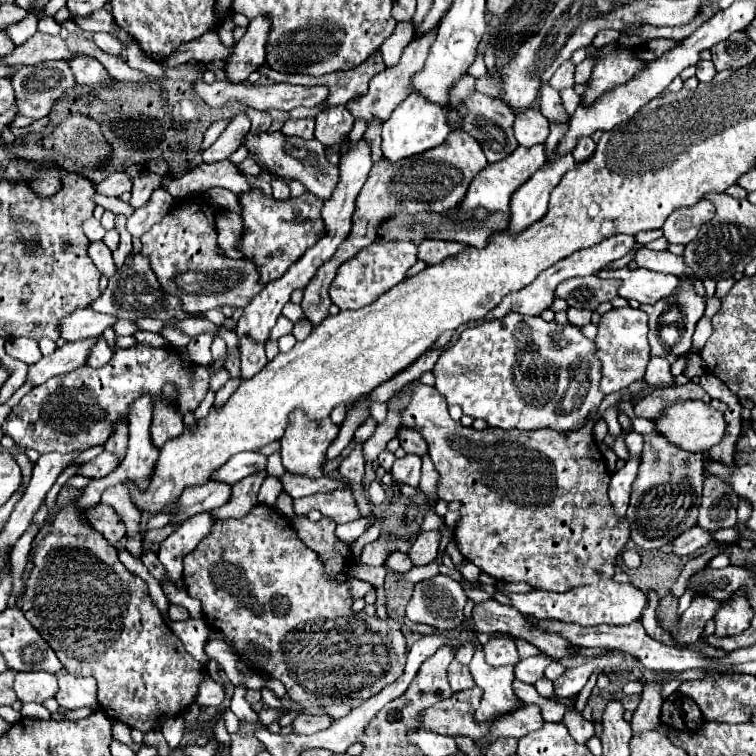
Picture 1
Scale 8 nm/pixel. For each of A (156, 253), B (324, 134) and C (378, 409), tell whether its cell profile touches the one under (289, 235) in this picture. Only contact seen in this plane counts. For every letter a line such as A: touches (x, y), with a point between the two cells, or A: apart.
A: touches (256, 268)
B: apart
C: apart

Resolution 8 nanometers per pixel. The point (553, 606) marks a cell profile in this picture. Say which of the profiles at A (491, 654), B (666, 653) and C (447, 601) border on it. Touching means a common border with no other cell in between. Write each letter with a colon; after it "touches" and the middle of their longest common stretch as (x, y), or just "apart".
A: apart
B: touches (576, 623)
C: apart

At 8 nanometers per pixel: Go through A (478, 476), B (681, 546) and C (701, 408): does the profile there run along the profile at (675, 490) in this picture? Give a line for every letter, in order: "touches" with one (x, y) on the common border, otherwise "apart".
A: touches (628, 527)
B: touches (683, 532)
C: touches (674, 443)

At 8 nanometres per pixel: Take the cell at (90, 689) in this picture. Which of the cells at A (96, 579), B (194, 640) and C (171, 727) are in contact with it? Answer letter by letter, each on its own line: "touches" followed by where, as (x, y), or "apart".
A: touches (92, 678)
B: apart
C: apart

